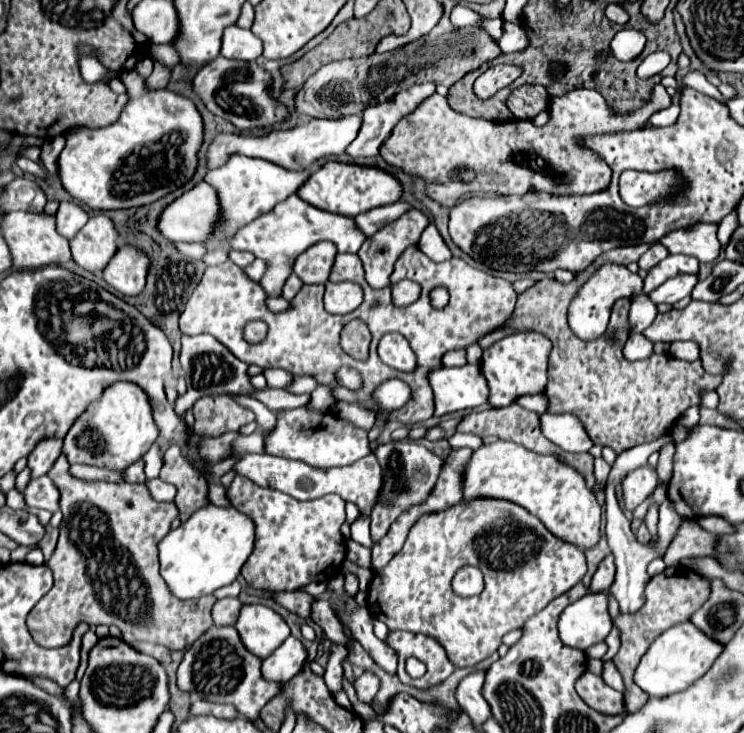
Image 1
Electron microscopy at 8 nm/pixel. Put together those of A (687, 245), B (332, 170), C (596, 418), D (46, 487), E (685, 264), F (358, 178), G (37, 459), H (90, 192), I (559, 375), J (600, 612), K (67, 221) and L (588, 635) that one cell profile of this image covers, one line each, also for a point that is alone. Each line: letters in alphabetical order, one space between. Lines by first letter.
A
B F
C I
D
E
G
H
J L
K

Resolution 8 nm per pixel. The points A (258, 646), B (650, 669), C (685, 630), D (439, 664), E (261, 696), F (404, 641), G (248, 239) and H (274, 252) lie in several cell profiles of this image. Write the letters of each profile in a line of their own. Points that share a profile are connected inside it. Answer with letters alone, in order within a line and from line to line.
A
B C
D F
E
G H

